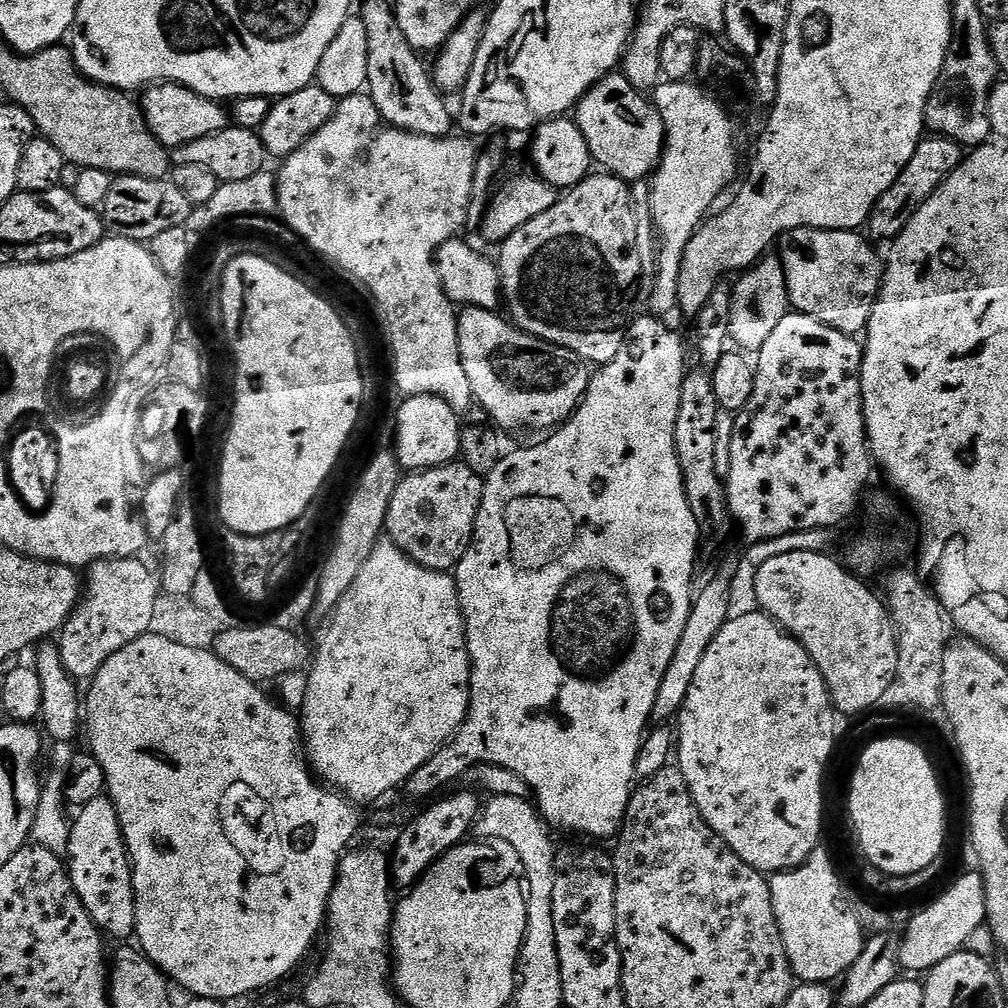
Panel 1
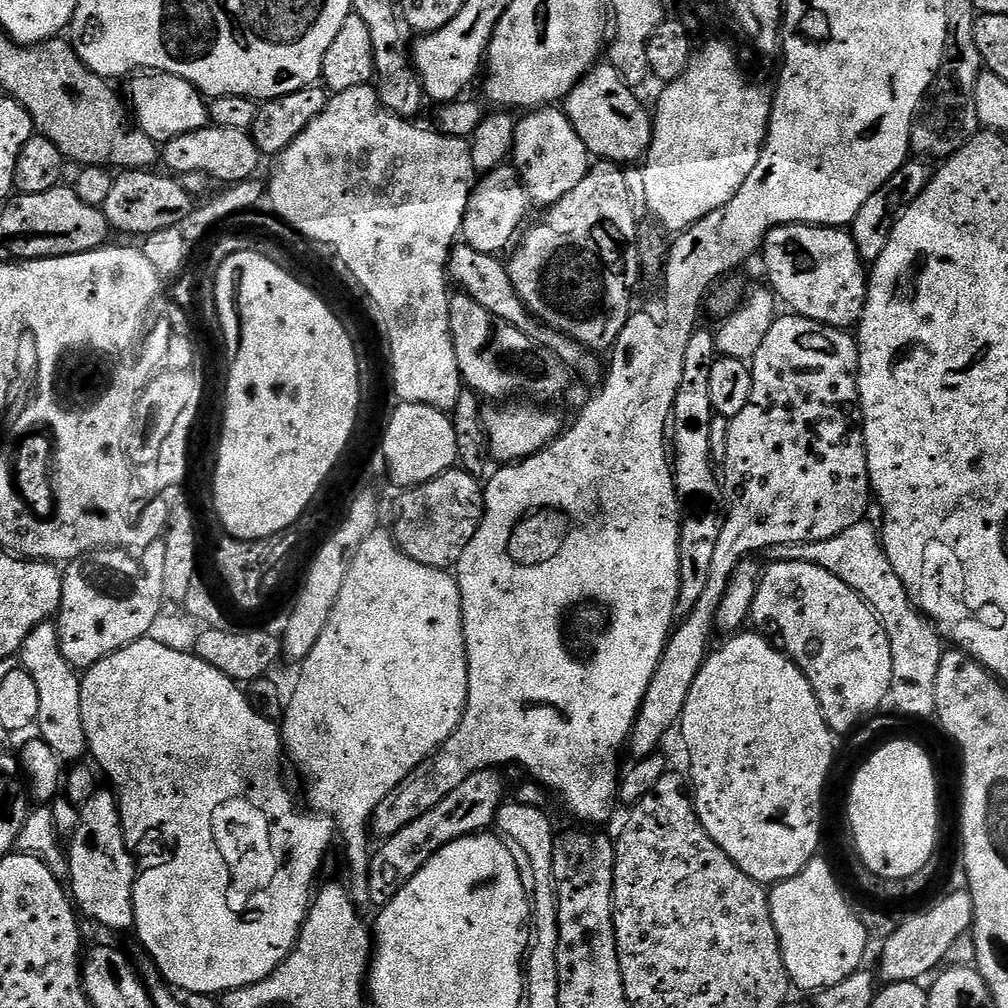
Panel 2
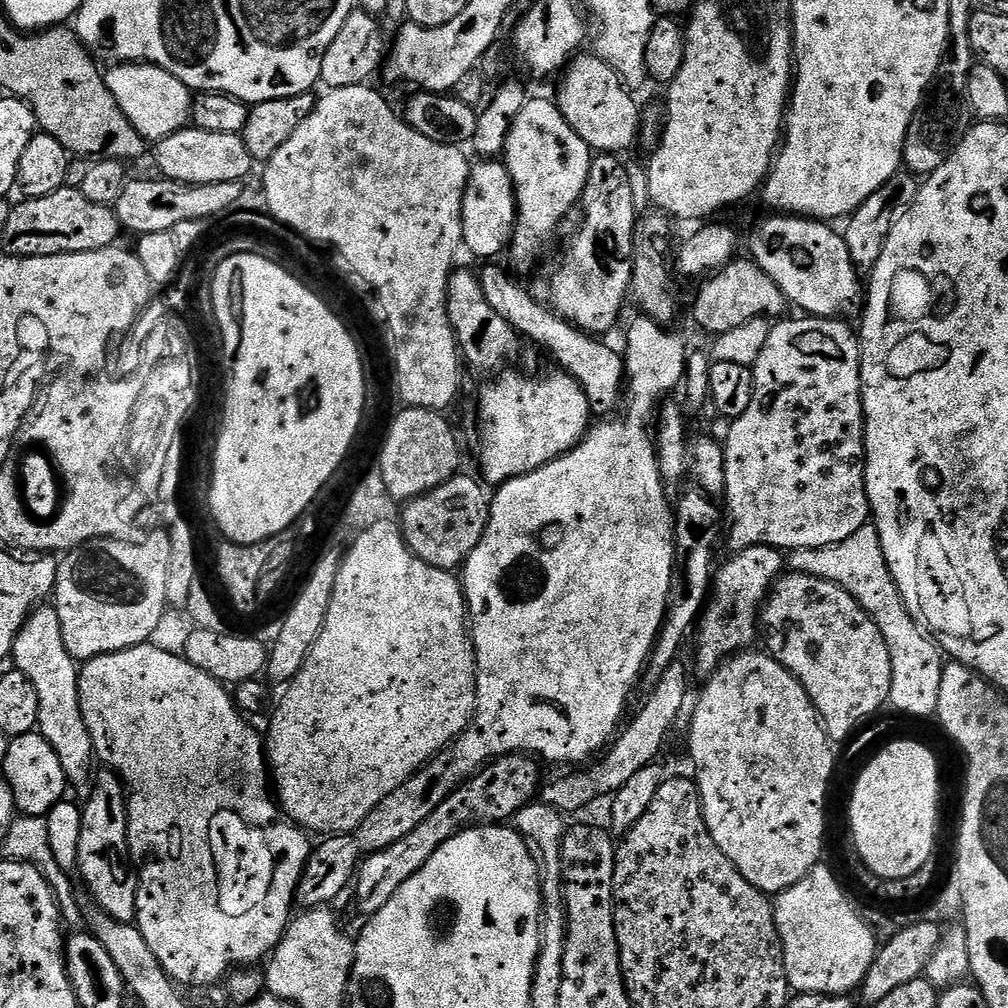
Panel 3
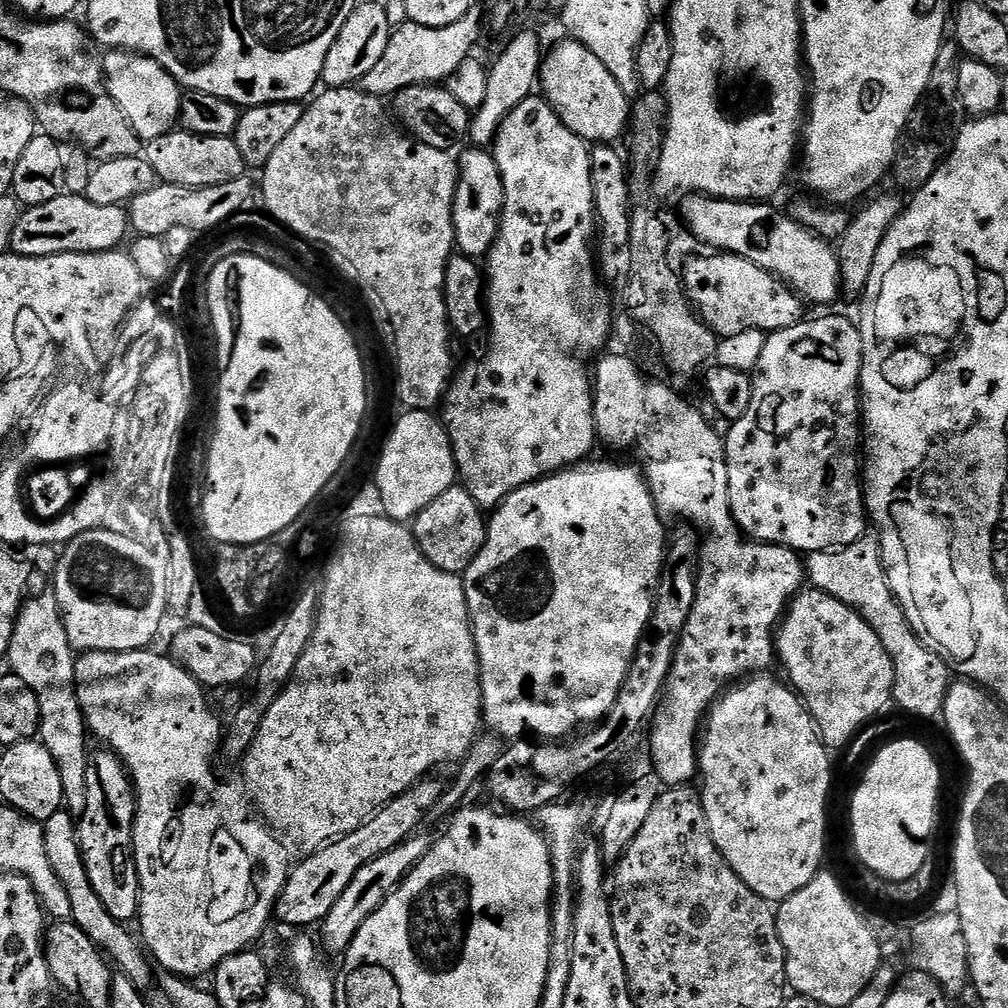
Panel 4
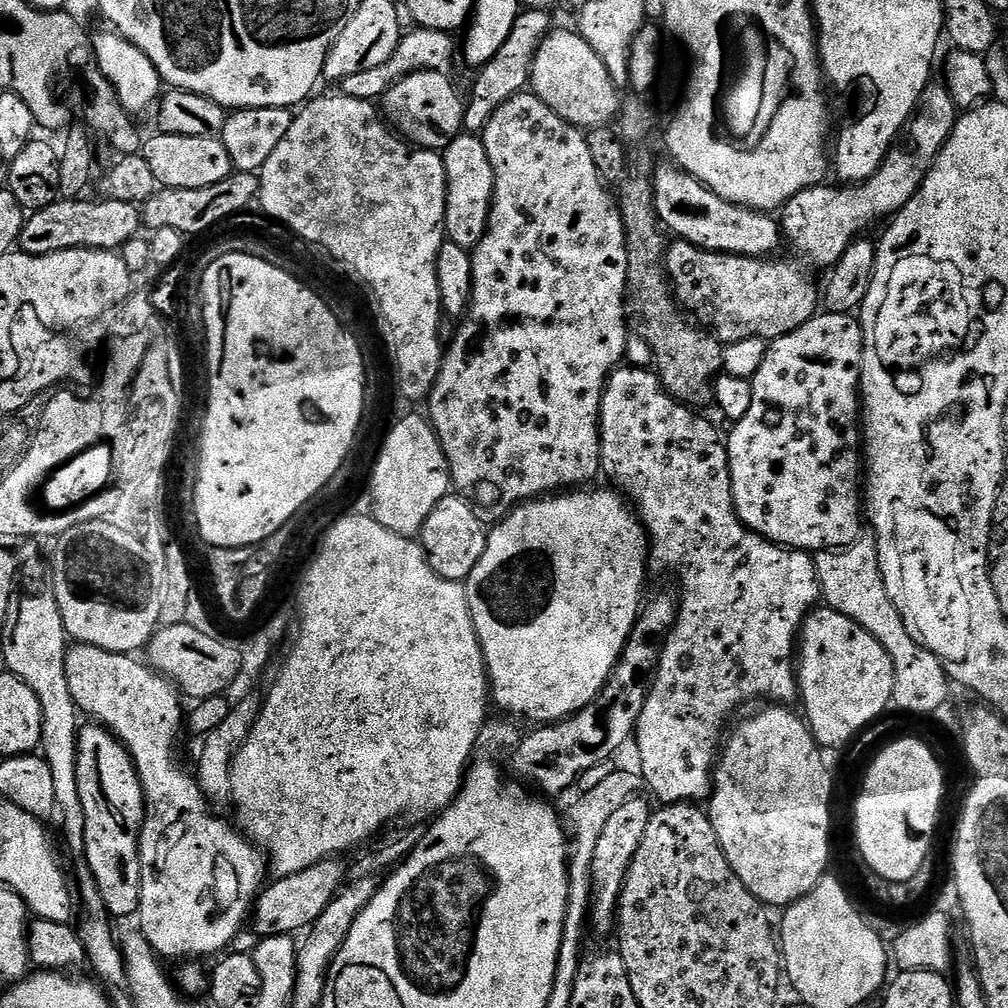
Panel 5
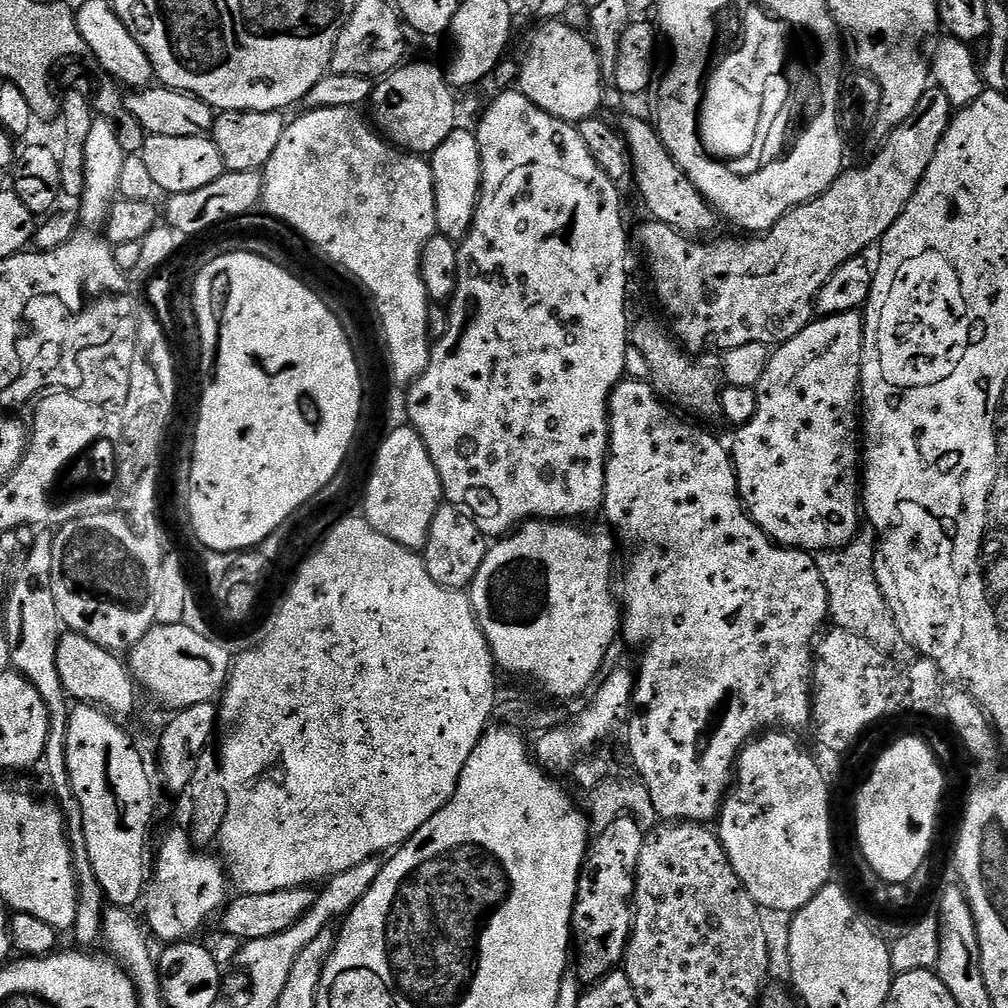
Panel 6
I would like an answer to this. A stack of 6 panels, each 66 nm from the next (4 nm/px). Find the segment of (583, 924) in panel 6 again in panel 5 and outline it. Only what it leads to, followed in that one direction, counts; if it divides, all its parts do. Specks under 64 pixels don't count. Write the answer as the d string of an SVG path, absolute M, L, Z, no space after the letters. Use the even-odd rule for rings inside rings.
M636 795L627 800L606 818L606 826L602 834L597 836L592 864L592 897L590 909L590 928L600 936L613 935L618 924L618 909L622 886L626 882L626 874L630 862L634 862L634 854L638 854L638 846L642 846L642 838L646 834L646 826L650 822L653 809L643 800L643 795Z

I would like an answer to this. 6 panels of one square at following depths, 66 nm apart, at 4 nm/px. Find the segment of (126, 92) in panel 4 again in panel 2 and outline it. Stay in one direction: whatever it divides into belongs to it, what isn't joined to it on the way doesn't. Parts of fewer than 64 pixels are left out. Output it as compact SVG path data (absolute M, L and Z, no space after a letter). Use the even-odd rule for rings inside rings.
M165 72L136 74L131 77L130 83L132 85L128 88L127 99L130 101L135 123L150 139L167 142L182 134L209 127L208 104L205 97L181 76L171 76Z

